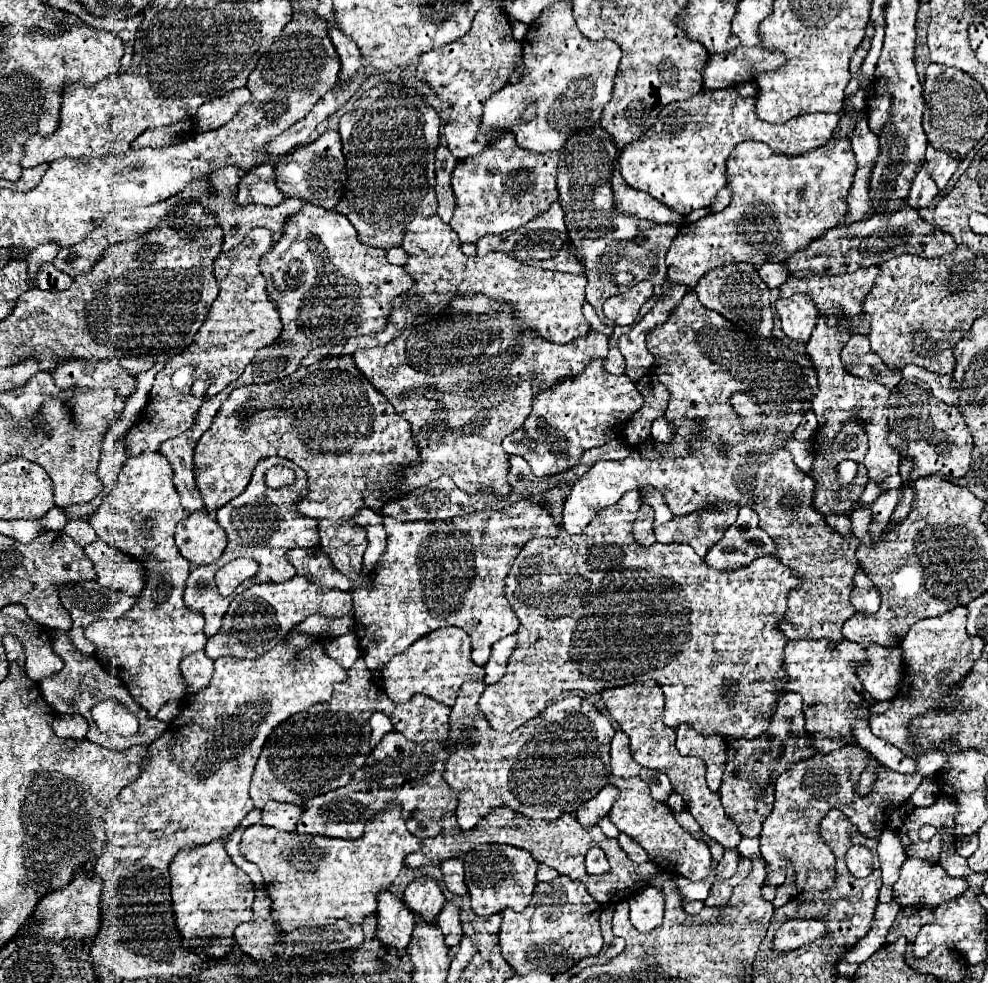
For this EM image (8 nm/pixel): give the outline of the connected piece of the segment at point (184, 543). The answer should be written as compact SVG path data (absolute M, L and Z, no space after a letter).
M205 512L189 514L183 524L177 524L175 544L183 558L193 564L213 564L227 546L225 530Z

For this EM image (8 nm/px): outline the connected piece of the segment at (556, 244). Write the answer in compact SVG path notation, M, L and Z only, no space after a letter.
M555 202L549 208L549 212L545 212L545 216L537 216L537 220L531 220L529 224L521 226L517 234L499 234L499 236L481 238L477 242L477 256L485 256L489 252L505 252L523 264L539 266L545 270L581 274L581 264L577 264L577 258L569 252L569 236L567 236L567 228L563 222L563 210L559 202Z

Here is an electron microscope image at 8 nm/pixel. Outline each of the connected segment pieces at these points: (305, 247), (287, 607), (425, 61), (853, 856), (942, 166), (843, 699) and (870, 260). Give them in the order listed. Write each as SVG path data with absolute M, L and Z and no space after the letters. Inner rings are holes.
M305 204L303 212L285 222L281 240L259 266L283 324L277 340L293 346L303 340L311 346L335 344L351 336L383 332L393 310L391 300L415 284L403 266L387 262L387 250L365 248L345 216L315 204Z
M293 576L283 584L253 584L233 600L233 606L235 608L225 614L221 632L217 632L217 636L213 636L205 646L205 652L211 660L221 656L251 660L259 658L277 646L297 624L301 624L311 614L321 614L327 618L347 616L353 608L353 598L349 592L313 584L303 576Z
M497 4L489 6L489 10L485 12L481 10L475 16L475 22L465 36L433 52L421 54L417 58L415 64L417 78L425 82L441 98L441 102L449 104L453 110L451 114L453 120L449 120L443 126L443 134L449 152L457 160L481 152L481 148L485 148L485 144L489 144L489 140L497 136L497 132L485 136L477 132L477 124L481 120L481 108L487 96L499 92L505 86L505 80L509 78L509 72L513 72L513 64L519 58L521 58L521 42L511 40L511 24L507 20L507 14L501 8L497 8Z
M851 846L847 850L847 868L851 874L871 874L873 856L865 846Z
M931 144L927 146L927 156L925 156L925 164L927 164L927 174L935 180L937 188L943 192L949 186L949 180L953 176L953 172L959 168L961 160L953 160L947 152L937 152L931 148Z
M801 640L801 642L789 642L785 648L785 670L789 674L789 680L785 684L787 692L797 692L803 696L803 712L807 720L809 734L817 738L829 738L837 740L843 738L847 744L857 744L853 734L853 720L861 718L869 724L869 720L875 714L885 714L891 700L873 700L869 692L865 692L861 680L857 678L857 668L861 664L867 664L865 650L859 644L853 644L851 640L841 640L835 644L835 648L829 646L829 640Z
M903 204L901 212L895 212L893 216L871 216L869 220L843 224L829 230L825 238L815 240L813 244L809 244L809 248L789 256L785 266L795 278L809 278L815 274L839 276L839 274L847 274L859 268L879 266L885 260L893 256L901 256L901 254L915 254L921 258L941 258L945 254L951 254L955 246L957 244L949 234L927 224L925 220L919 218L919 212L913 212L907 204ZM849 240L853 240L851 246L849 246Z

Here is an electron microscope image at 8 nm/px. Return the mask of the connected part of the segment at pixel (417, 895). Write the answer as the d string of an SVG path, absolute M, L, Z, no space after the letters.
M423 876L419 880L413 880L405 890L405 906L421 916L425 922L435 922L435 916L441 912L445 904L445 896L437 882L429 876Z

